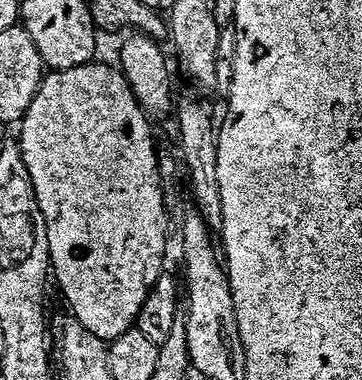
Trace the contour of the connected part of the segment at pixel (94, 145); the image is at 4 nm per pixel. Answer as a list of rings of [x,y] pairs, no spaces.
[[[90,61],[62,71],[50,70],[42,78],[41,84],[37,86],[35,97],[25,111],[24,117],[19,121],[19,128],[21,127],[19,146],[25,168],[29,174],[29,180],[33,186],[33,192],[37,198],[37,204],[45,218],[52,278],[57,278],[57,287],[61,290],[62,297],[69,302],[68,310],[71,314],[87,329],[91,329],[91,333],[95,333],[95,337],[111,341],[136,324],[137,314],[151,289],[151,285],[155,285],[155,281],[163,273],[161,258],[165,255],[165,226],[168,225],[169,219],[165,216],[167,204],[157,168],[159,151],[153,148],[153,139],[149,136],[150,120],[141,110],[141,106],[137,104],[137,98],[131,93],[131,89],[120,70],[116,66],[108,67],[105,63],[97,62]]]

